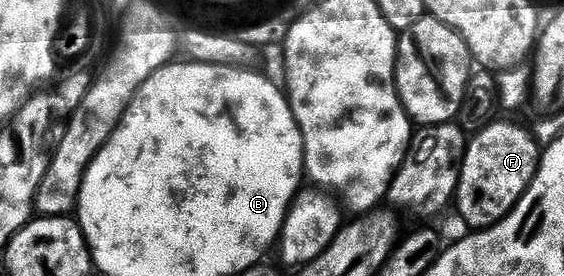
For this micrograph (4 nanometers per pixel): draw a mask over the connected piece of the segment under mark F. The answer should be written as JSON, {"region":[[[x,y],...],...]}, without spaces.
{"region":[[[490,121],[468,139],[465,158],[459,167],[455,207],[473,232],[489,229],[513,211],[535,180],[543,153],[529,130],[513,122],[495,121]]]}

